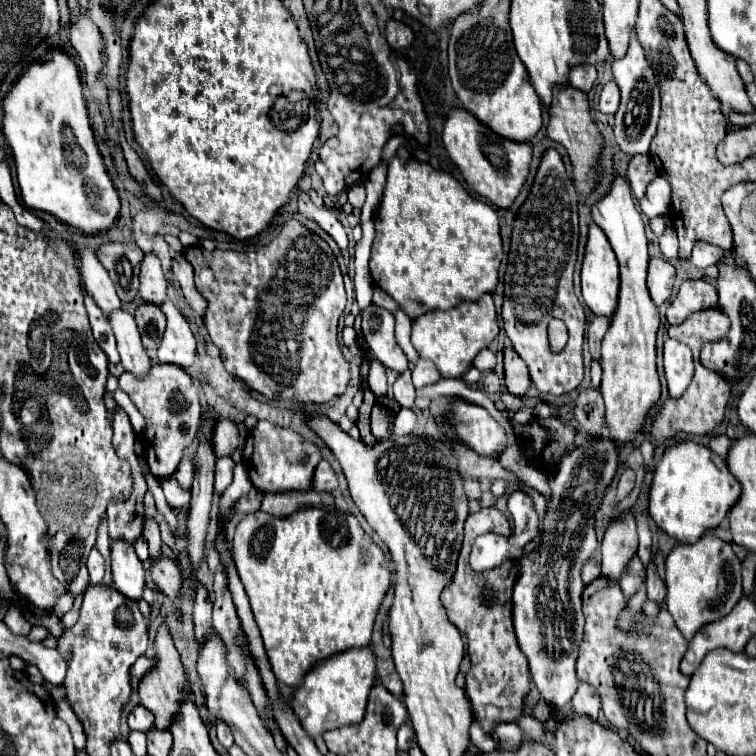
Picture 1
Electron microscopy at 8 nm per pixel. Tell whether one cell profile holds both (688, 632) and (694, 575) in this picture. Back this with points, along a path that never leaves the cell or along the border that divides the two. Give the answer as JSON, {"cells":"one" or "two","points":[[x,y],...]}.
{"cells":"one","points":[[692,604]]}

